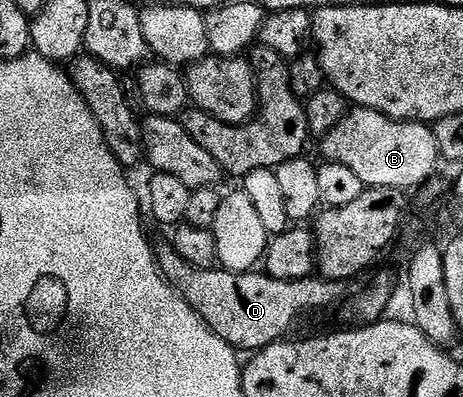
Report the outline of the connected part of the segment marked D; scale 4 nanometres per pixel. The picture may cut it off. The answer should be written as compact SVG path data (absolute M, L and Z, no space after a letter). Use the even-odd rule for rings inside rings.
M168 242L157 243L154 251L165 282L196 311L210 331L241 353L252 354L283 341L300 316L311 308L332 308L344 296L345 285L340 282L320 278L276 280L260 270L226 272L219 267L195 268Z

